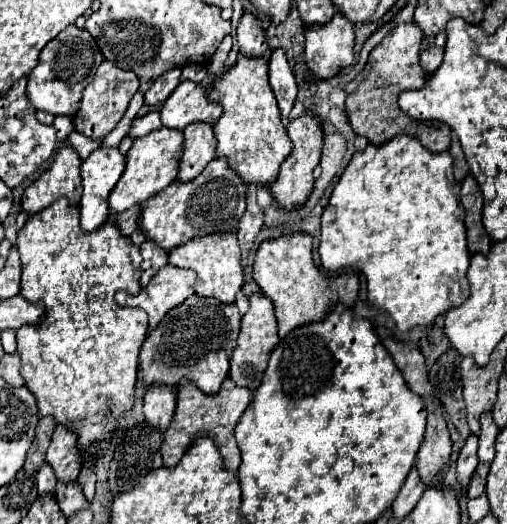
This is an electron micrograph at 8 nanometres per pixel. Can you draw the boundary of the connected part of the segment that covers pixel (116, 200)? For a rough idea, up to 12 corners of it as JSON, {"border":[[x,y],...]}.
{"border":[[182,131],[134,139],[110,209],[142,205],[176,179]]}

